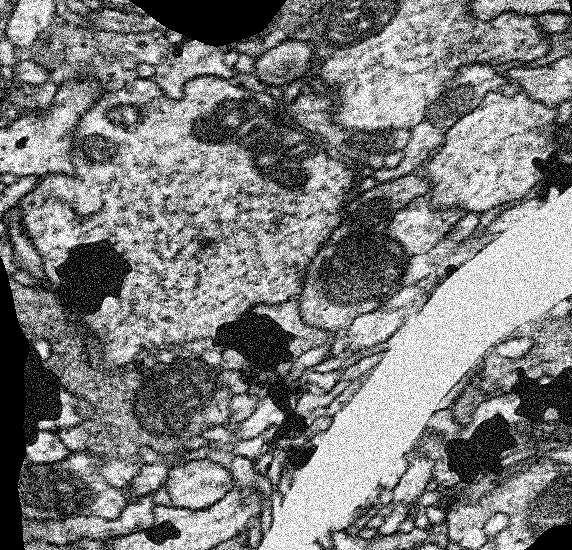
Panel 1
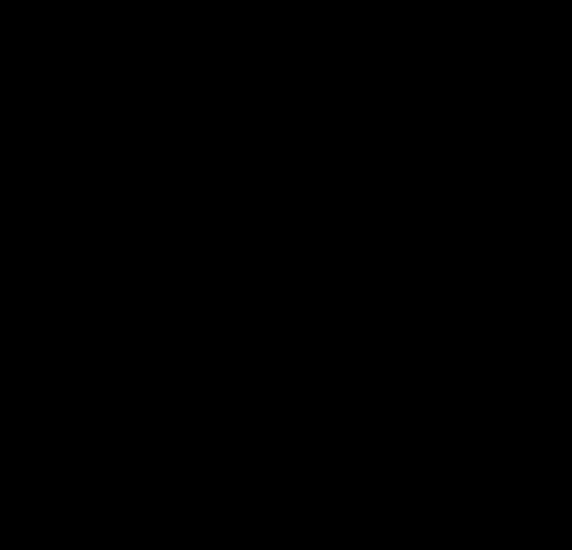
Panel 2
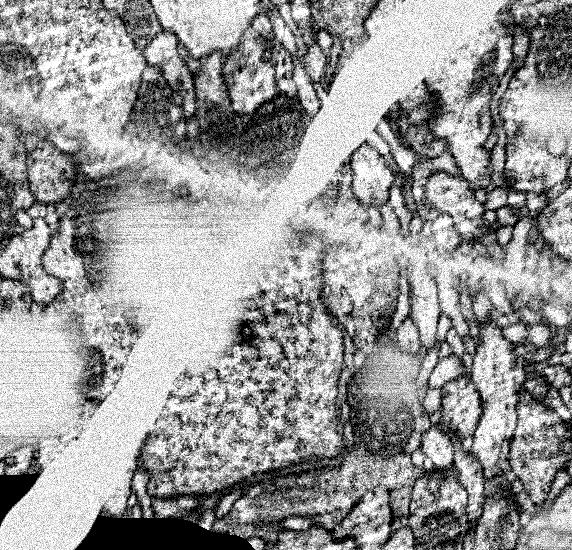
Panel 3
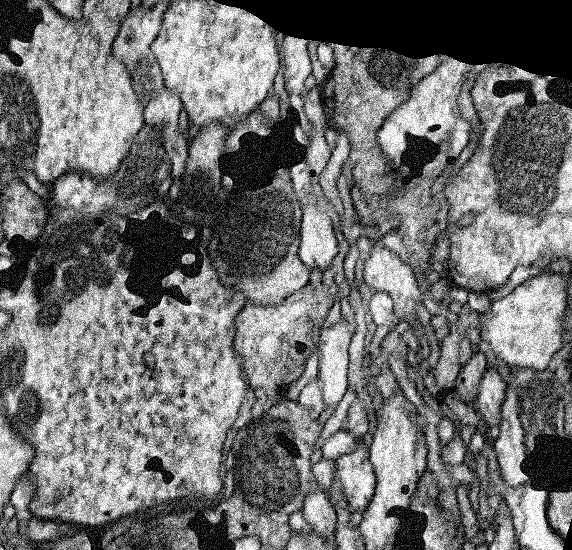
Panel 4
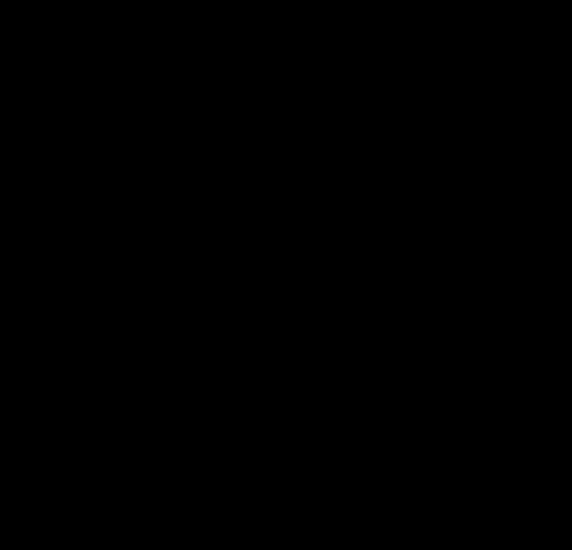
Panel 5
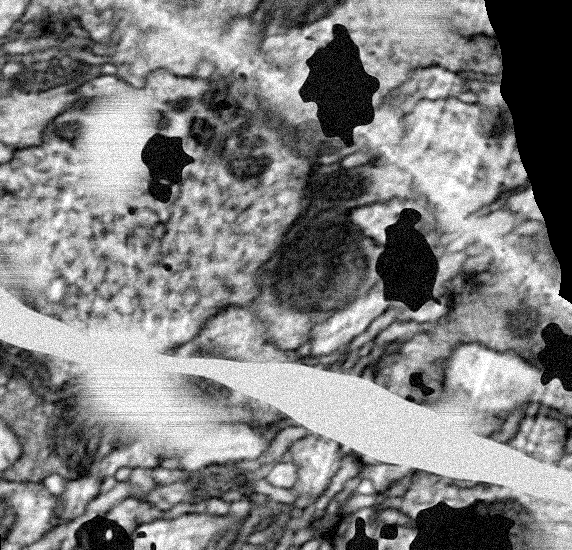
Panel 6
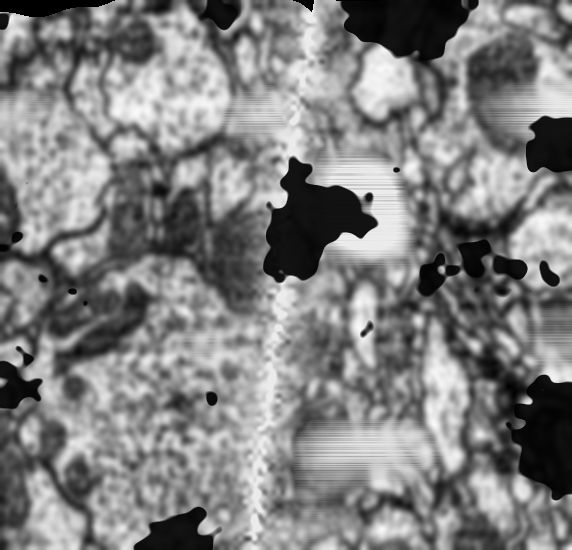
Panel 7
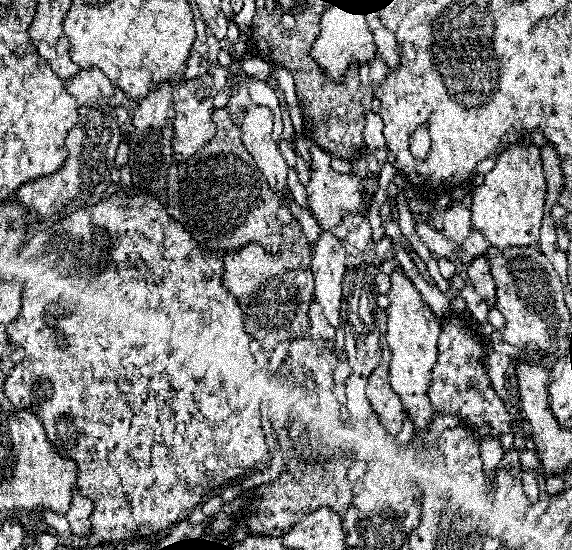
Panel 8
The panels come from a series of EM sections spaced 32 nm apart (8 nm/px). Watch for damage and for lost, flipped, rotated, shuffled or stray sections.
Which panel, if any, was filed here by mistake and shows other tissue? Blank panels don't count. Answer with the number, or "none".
none

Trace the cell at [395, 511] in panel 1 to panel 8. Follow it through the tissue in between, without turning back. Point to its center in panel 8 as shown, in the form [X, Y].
[332, 195]

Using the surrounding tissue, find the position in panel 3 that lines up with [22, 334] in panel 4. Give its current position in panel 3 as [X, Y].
[76, 295]

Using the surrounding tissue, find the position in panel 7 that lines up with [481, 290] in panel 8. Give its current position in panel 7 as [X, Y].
[515, 331]

